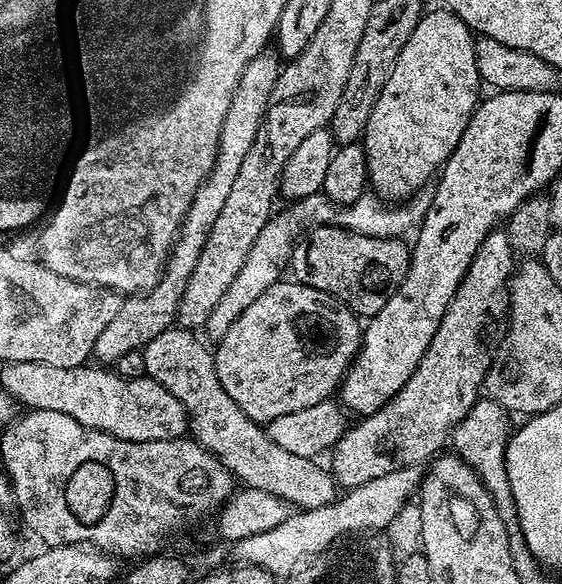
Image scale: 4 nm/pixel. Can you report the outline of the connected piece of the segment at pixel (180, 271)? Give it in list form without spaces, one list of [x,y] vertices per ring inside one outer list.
[[[265,49],[246,65],[246,69],[242,69],[242,75],[238,77],[232,94],[230,109],[226,109],[226,121],[222,121],[222,133],[218,133],[214,165],[190,201],[190,209],[182,221],[176,240],[172,243],[166,270],[148,291],[127,296],[121,302],[116,316],[106,325],[106,329],[102,329],[98,341],[94,341],[92,353],[97,364],[114,365],[118,357],[123,357],[131,351],[140,351],[147,343],[154,341],[158,333],[168,330],[177,322],[186,281],[190,279],[190,273],[194,271],[194,265],[198,263],[198,256],[202,253],[202,245],[206,245],[206,237],[210,229],[214,229],[218,212],[226,202],[230,188],[234,186],[242,160],[245,159],[246,153],[250,153],[254,137],[258,137],[258,129],[262,125],[266,105],[270,101],[270,93],[274,93],[274,85],[281,70],[281,56],[272,49]]]

